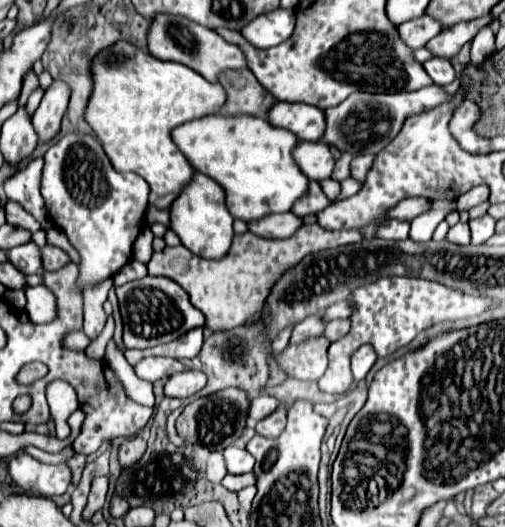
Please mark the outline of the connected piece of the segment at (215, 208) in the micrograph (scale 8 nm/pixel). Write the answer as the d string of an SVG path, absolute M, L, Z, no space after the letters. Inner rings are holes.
M194 172L194 178L182 188L180 198L176 198L174 206L170 208L170 228L178 234L180 242L188 250L202 258L216 260L228 252L234 236L232 222L234 218L226 208L226 196L222 186L200 172Z

